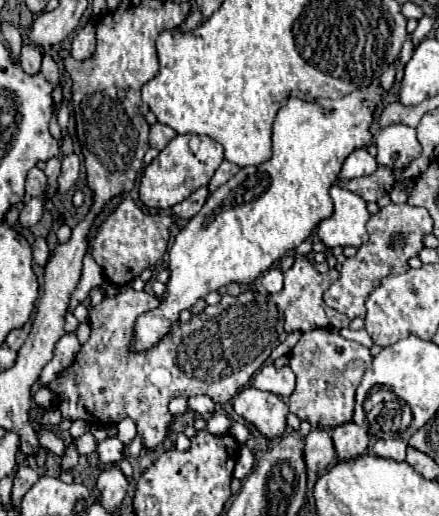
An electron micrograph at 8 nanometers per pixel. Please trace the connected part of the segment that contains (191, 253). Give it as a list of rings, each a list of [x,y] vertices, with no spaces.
[[[373,82],[365,90],[353,92],[339,100],[319,100],[303,102],[291,98],[275,116],[273,122],[273,156],[269,162],[255,168],[241,168],[229,182],[219,186],[209,194],[201,212],[195,214],[185,228],[177,234],[169,250],[169,280],[165,300],[159,302],[155,310],[141,314],[135,320],[133,338],[129,342],[129,352],[145,352],[155,348],[165,336],[169,336],[171,326],[179,320],[183,310],[205,298],[209,292],[219,290],[231,282],[251,284],[259,274],[269,270],[279,258],[289,250],[295,250],[311,230],[325,218],[333,214],[333,202],[329,196],[331,184],[337,180],[343,160],[357,148],[363,148],[371,140],[369,124],[373,122],[373,112],[385,98],[383,88]]]

